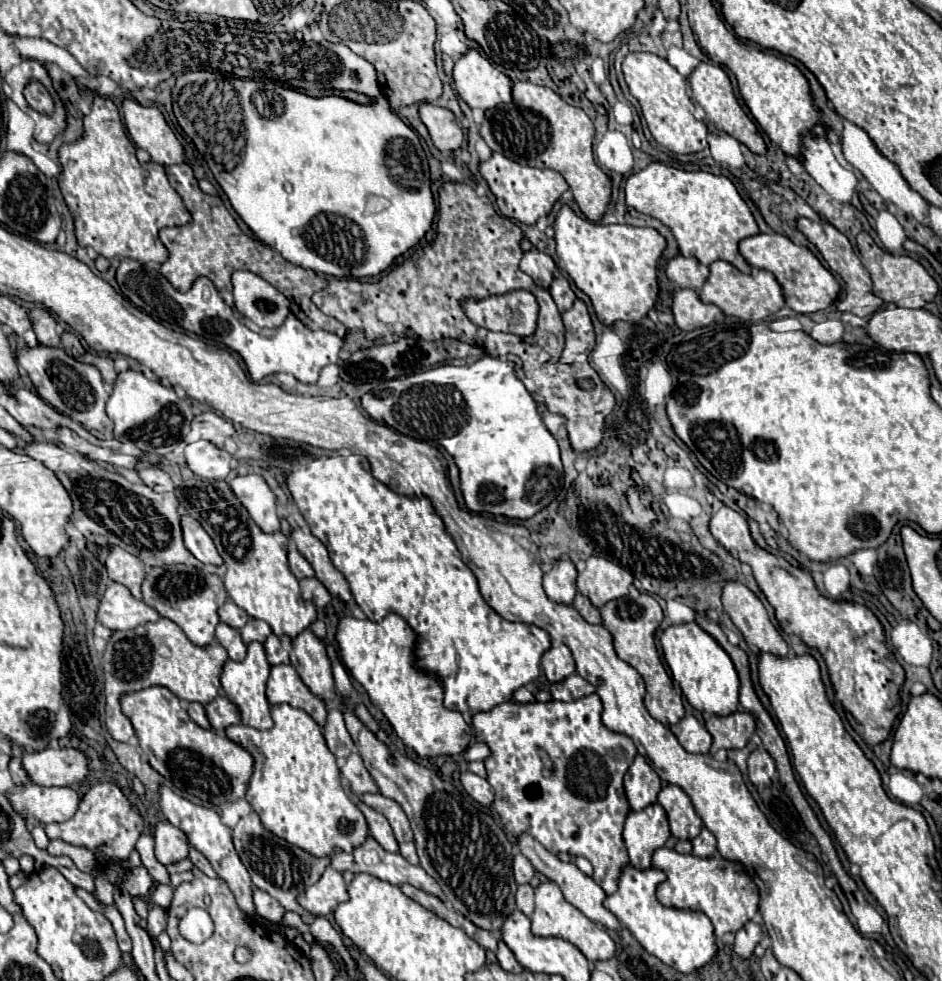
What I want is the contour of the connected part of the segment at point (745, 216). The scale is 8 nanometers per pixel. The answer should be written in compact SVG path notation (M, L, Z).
M652 162L626 180L624 192L628 206L658 218L672 230L682 256L694 256L704 266L710 266L716 260L726 260L740 272L750 274L750 264L738 254L738 242L758 234L758 226L736 186L726 176L714 176L710 172L684 172Z

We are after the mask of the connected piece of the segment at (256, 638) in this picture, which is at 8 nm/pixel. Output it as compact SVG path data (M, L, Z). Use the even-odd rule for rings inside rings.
M248 620L246 626L240 628L240 634L242 634L242 642L244 644L250 644L250 642L264 642L270 634L270 626L266 626L266 622L262 620Z

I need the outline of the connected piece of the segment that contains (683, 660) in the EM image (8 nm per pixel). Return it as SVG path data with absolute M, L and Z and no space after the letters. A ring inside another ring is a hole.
M696 622L670 626L664 630L662 638L664 660L672 672L672 680L680 684L682 694L698 712L708 712L716 716L728 716L738 710L738 688L740 680L734 670L730 656L718 646L718 642L706 634Z

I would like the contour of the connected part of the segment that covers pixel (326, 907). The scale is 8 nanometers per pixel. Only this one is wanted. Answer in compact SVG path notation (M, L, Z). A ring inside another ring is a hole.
M328 866L322 878L314 886L306 888L306 894L298 898L298 904L314 916L326 916L328 912L334 912L334 908L340 902L346 900L348 900L348 892L342 874Z

